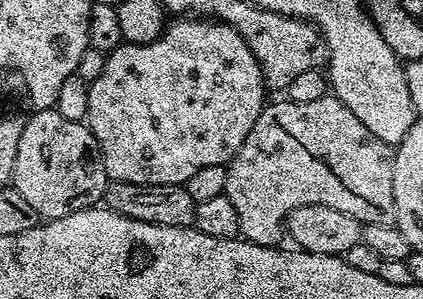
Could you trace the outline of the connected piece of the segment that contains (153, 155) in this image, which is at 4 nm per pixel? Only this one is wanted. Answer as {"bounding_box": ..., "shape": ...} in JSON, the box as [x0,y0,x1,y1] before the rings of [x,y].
{"bounding_box":[85,18,265,185],"shape":[[[175,18],[164,27],[162,34],[148,44],[128,44],[126,42],[107,53],[105,70],[89,85],[89,110],[85,121],[88,128],[95,135],[95,141],[99,152],[103,156],[103,165],[107,171],[108,180],[120,180],[121,182],[137,182],[138,184],[182,184],[186,185],[197,170],[205,166],[224,166],[231,163],[232,158],[241,150],[241,142],[253,130],[253,122],[263,113],[265,107],[265,85],[261,66],[255,58],[249,46],[245,46],[245,40],[228,24],[220,24],[213,20],[202,18]]]}

